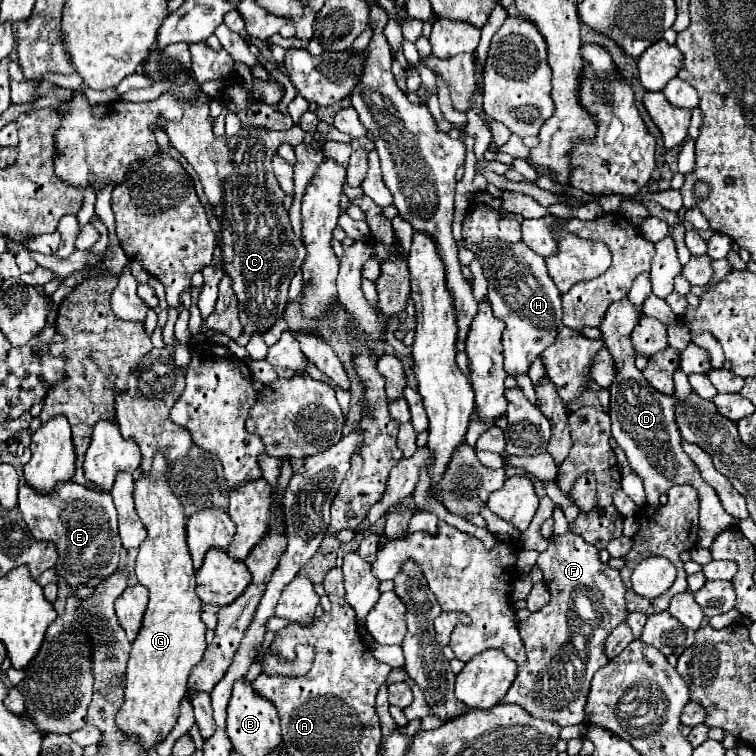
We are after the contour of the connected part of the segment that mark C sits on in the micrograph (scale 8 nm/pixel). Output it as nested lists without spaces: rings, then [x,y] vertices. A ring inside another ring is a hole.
[[[172,43],[164,49],[150,49],[148,57],[142,63],[142,75],[150,77],[152,83],[158,83],[162,79],[170,81],[170,89],[168,93],[178,101],[178,105],[184,109],[184,115],[180,121],[160,121],[160,127],[164,129],[164,133],[170,137],[172,147],[176,147],[186,161],[196,169],[206,197],[208,201],[214,205],[214,211],[218,215],[218,219],[224,217],[230,221],[230,227],[222,231],[222,259],[224,259],[224,271],[226,275],[232,279],[232,289],[238,297],[238,307],[240,307],[240,321],[244,327],[244,335],[236,339],[238,345],[246,345],[250,339],[250,333],[264,333],[266,329],[270,329],[270,325],[274,325],[284,309],[286,309],[286,295],[288,295],[288,285],[292,281],[292,277],[296,275],[296,271],[302,265],[302,257],[304,257],[304,247],[302,241],[296,237],[296,233],[292,231],[290,219],[288,219],[288,211],[284,209],[284,191],[278,185],[274,171],[272,171],[272,155],[276,153],[278,145],[282,143],[302,143],[306,131],[300,129],[298,125],[294,125],[290,131],[268,131],[268,129],[260,129],[260,131],[248,131],[248,143],[240,143],[240,135],[234,137],[216,137],[214,135],[214,117],[210,117],[210,99],[208,95],[202,91],[202,87],[194,81],[192,75],[192,57],[188,51],[186,43]],[[178,73],[186,73],[188,79],[184,85],[176,83]],[[220,181],[226,183],[226,205],[222,207],[220,203]]]

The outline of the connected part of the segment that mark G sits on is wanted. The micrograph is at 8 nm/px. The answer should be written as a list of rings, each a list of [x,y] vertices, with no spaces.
[[[156,453],[148,475],[140,473],[134,481],[136,513],[148,531],[148,537],[138,551],[136,577],[140,585],[148,587],[150,601],[142,619],[142,629],[132,643],[126,667],[124,703],[116,715],[116,725],[126,735],[138,735],[144,749],[164,741],[176,725],[178,705],[186,695],[188,675],[206,649],[206,625],[200,619],[202,601],[196,595],[194,567],[186,543],[186,515],[178,495],[170,489],[168,475],[170,461],[162,453]]]

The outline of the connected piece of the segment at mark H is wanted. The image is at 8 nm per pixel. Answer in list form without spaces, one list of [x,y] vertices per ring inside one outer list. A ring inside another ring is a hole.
[[[490,241],[486,249],[476,249],[476,253],[484,265],[494,315],[506,323],[506,333],[502,335],[504,369],[510,377],[528,375],[530,365],[554,341],[556,329],[562,323],[560,291],[550,279],[544,259],[524,243],[506,245],[504,241]]]

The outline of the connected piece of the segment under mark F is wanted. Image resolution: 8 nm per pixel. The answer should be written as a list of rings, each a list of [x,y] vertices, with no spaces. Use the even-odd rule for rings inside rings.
[[[574,533],[550,537],[548,549],[538,555],[538,567],[544,573],[544,583],[550,591],[550,601],[540,611],[530,613],[530,617],[518,625],[520,637],[526,647],[526,661],[520,665],[518,677],[502,701],[520,705],[532,717],[554,721],[560,727],[580,725],[584,723],[584,709],[592,677],[602,665],[608,663],[608,657],[604,653],[604,641],[610,635],[610,631],[628,617],[624,599],[626,587],[620,579],[620,571],[610,567],[608,563],[602,563],[598,559],[598,551],[594,549],[594,545],[586,543],[582,537],[576,537]]]

